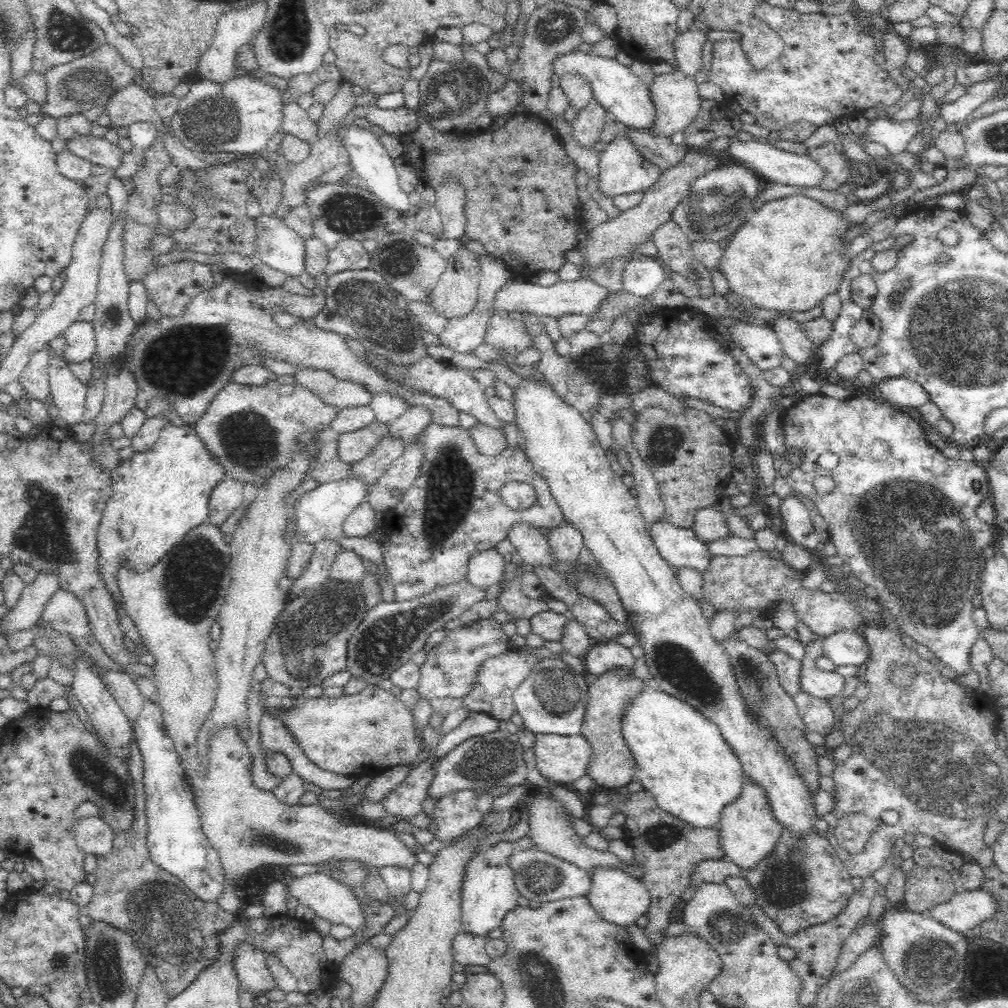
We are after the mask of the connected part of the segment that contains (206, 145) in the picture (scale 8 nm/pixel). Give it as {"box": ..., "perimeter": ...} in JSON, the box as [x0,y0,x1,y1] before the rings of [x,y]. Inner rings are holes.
{"box":[170,73,283,156],"perimeter":[[[246,73],[226,84],[202,79],[194,82],[188,94],[179,100],[170,126],[185,148],[203,156],[223,152],[262,154],[282,124],[283,104],[280,89]]]}

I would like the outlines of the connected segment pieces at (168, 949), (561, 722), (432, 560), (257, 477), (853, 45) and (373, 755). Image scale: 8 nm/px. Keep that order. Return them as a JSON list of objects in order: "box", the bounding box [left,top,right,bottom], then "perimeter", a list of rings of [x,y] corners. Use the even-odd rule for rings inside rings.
[{"box":[84,735,236,999],"perimeter":[[[134,735],[128,742],[128,749],[128,765],[136,795],[134,822],[127,831],[115,835],[108,854],[96,858],[96,882],[93,884],[92,900],[84,907],[84,912],[93,922],[106,923],[132,936],[170,999],[186,991],[200,972],[217,960],[216,936],[233,924],[236,915],[220,908],[217,902],[200,901],[180,879],[148,859],[144,762]]]},{"box":[513,658,588,736],"perimeter":[[[540,658],[514,689],[513,703],[526,729],[536,734],[574,736],[581,734],[588,691],[583,672],[577,672],[560,658]]]},{"box":[381,423,565,600],"perimeter":[[[430,423],[419,435],[419,444],[423,446],[424,460],[422,461],[422,466],[419,475],[414,480],[412,487],[402,496],[402,499],[396,506],[394,506],[394,526],[388,534],[388,538],[382,539],[381,551],[382,558],[384,559],[384,567],[386,567],[386,573],[388,573],[389,583],[393,586],[394,590],[394,600],[412,600],[417,596],[422,596],[433,591],[436,587],[443,587],[447,584],[454,584],[455,582],[461,581],[466,576],[469,566],[469,561],[472,556],[478,554],[478,552],[484,552],[484,550],[495,549],[496,545],[507,538],[508,530],[516,523],[526,522],[530,526],[535,528],[548,528],[552,529],[560,526],[560,524],[565,523],[563,513],[559,508],[559,505],[555,502],[555,499],[550,493],[548,484],[544,481],[544,478],[538,476],[534,472],[534,467],[532,463],[528,460],[527,454],[516,446],[513,449],[504,449],[500,454],[496,456],[488,456],[478,453],[474,441],[470,436],[470,431],[468,429],[462,429],[462,427],[449,427],[442,426],[439,424]],[[510,482],[526,482],[530,484],[535,489],[537,500],[535,504],[532,504],[529,508],[522,511],[516,511],[508,508],[506,504],[500,499],[500,488],[510,484]]]},{"box":[193,374,340,490],"perimeter":[[[272,374],[262,386],[232,381],[225,384],[193,427],[225,468],[226,476],[256,484],[260,490],[272,472],[288,464],[296,438],[320,425],[330,426],[340,409],[300,386],[293,376]]]},{"box":[706,2,904,131],"perimeter":[[[767,2],[759,6],[759,14],[768,20],[770,28],[784,42],[781,56],[768,64],[762,73],[755,73],[738,41],[720,40],[712,44],[711,66],[706,72],[707,82],[716,84],[724,92],[727,101],[732,102],[740,111],[752,113],[759,126],[771,131],[781,131],[795,122],[806,121],[820,127],[843,117],[858,116],[867,108],[879,104],[892,106],[901,100],[904,91],[885,69],[876,64],[876,42],[872,36],[861,32],[862,21],[856,14],[799,14],[794,9],[778,8]]]},{"box":[276,685,420,778],"perimeter":[[[366,685],[354,695],[339,697],[311,697],[300,699],[294,706],[285,709],[282,716],[276,718],[284,723],[292,739],[298,743],[300,750],[317,768],[344,774],[352,778],[380,775],[390,767],[408,765],[418,756],[420,745],[414,729],[412,710],[408,709],[390,691],[380,689],[377,685]]]}]

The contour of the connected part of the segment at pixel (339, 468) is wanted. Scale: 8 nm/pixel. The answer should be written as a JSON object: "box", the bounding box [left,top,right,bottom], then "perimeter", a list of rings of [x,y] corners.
{"box":[309,442,351,484],"perimeter":[[[330,442],[318,448],[309,477],[320,484],[344,480],[348,477],[350,466],[351,464],[346,464],[338,458],[336,442]]]}

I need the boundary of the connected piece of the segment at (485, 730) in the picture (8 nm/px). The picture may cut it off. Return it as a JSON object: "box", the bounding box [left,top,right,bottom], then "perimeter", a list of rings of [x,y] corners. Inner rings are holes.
{"box":[435,712,498,758],"perimeter":[[[471,712],[458,727],[441,737],[435,753],[438,758],[446,756],[452,748],[472,736],[484,736],[498,729],[498,719],[485,712]]]}

